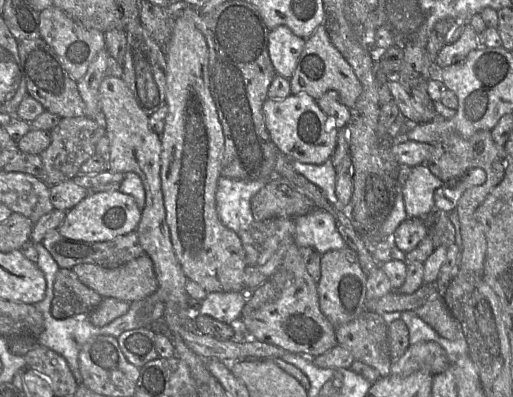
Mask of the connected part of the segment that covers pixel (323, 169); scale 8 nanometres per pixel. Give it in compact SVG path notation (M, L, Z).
M328 159L322 164L308 164L292 161L291 165L297 173L321 189L332 205L339 205L335 192L337 171L331 159Z

